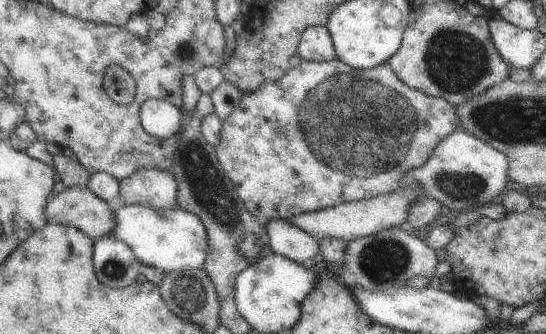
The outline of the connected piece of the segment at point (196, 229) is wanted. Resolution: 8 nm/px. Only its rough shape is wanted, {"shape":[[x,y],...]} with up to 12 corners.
{"shape":[[124,205],[106,234],[168,274],[202,270],[208,237],[191,211]]}

